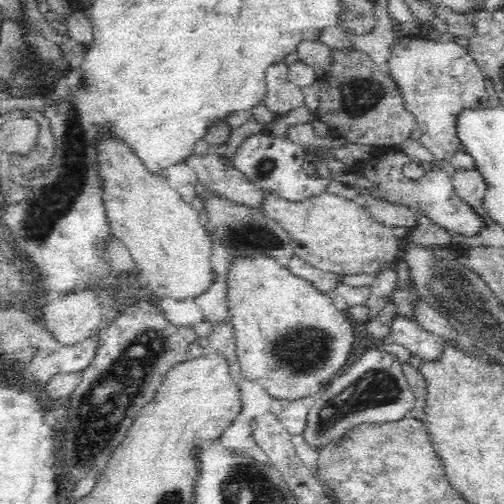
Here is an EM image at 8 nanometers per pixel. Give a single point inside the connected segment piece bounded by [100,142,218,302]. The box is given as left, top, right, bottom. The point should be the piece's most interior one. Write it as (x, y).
(163, 232)

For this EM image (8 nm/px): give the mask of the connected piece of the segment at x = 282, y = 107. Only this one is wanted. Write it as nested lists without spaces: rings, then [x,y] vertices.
[[[272,65],[266,73],[267,97],[264,104],[276,116],[288,116],[290,110],[304,105],[302,87],[289,82],[289,66]]]

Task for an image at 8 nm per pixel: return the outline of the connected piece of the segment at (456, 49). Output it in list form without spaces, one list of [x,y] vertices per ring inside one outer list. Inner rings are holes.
[[[407,37],[392,47],[386,67],[386,72],[400,87],[406,110],[415,116],[416,128],[422,132],[420,143],[432,153],[437,163],[451,161],[462,146],[458,137],[460,113],[481,112],[488,108],[488,92],[480,68],[474,62],[464,64],[464,60],[468,60],[466,49],[454,41],[441,43],[426,37]],[[456,84],[464,86],[460,88]]]

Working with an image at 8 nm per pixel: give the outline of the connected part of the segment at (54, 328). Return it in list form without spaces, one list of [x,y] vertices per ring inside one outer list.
[[[72,293],[67,297],[49,299],[49,303],[42,308],[42,322],[44,322],[44,328],[52,333],[58,344],[71,347],[97,334],[103,326],[100,312],[96,293]]]

